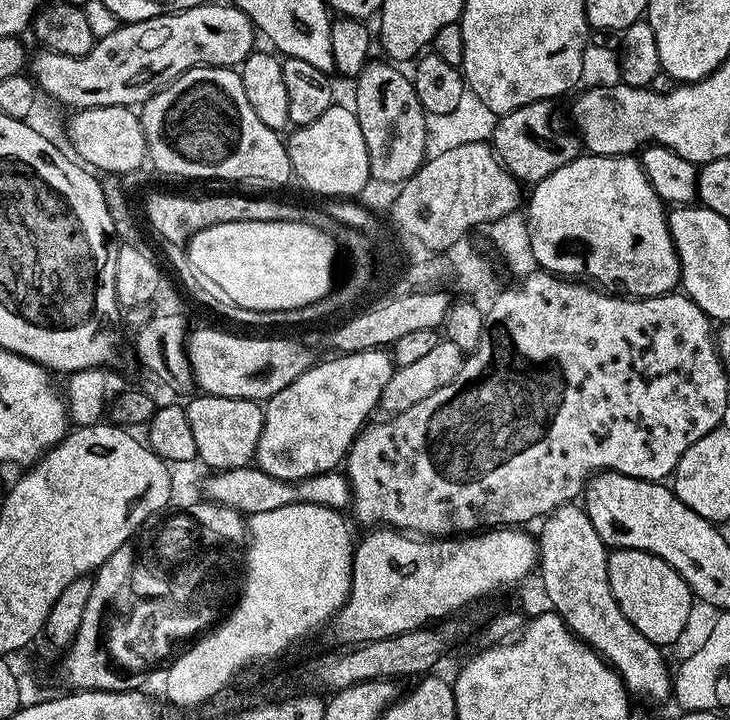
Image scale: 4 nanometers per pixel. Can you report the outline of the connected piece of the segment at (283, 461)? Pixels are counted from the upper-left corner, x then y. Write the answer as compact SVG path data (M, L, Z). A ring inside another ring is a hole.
M373 350L370 352L350 352L347 354L333 355L333 360L324 360L313 363L312 367L305 370L298 378L294 378L294 382L290 382L290 386L286 386L286 390L278 390L278 394L274 394L263 405L264 409L264 425L262 426L262 434L258 438L258 446L256 447L256 458L254 461L255 467L261 468L266 474L270 474L279 480L291 480L293 482L298 480L306 480L311 476L317 476L323 472L331 472L337 467L336 464L345 459L348 455L348 450L352 443L356 441L357 436L360 435L362 429L369 423L372 411L377 411L380 395L386 386L386 382L390 382L394 371L393 357L384 350Z

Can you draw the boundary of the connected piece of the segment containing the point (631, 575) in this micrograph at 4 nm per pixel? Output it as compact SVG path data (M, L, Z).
M633 548L609 551L608 577L622 614L650 642L665 646L683 634L692 616L694 597L690 586L662 558Z

